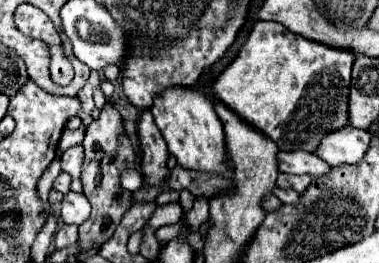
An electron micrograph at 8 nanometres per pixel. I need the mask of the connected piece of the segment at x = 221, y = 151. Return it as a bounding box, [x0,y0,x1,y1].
[150,87,228,177]

